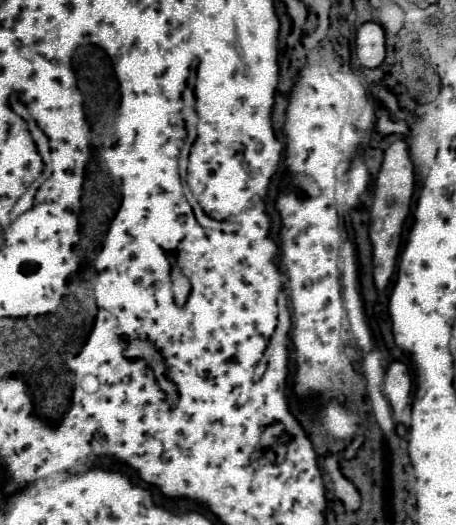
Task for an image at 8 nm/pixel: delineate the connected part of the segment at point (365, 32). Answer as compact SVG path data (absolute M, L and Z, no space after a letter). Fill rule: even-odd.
M363 23L357 29L355 53L363 67L379 67L385 59L385 33L377 23Z

